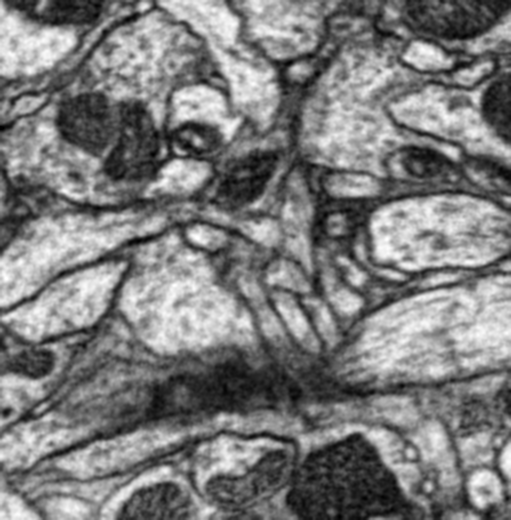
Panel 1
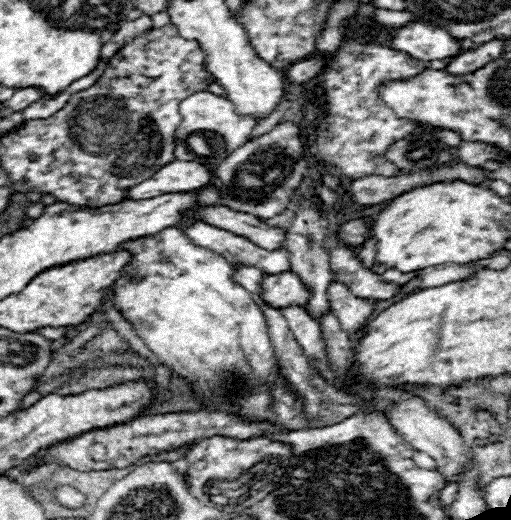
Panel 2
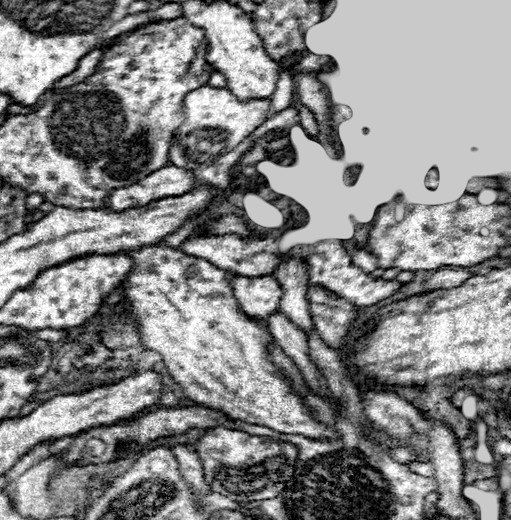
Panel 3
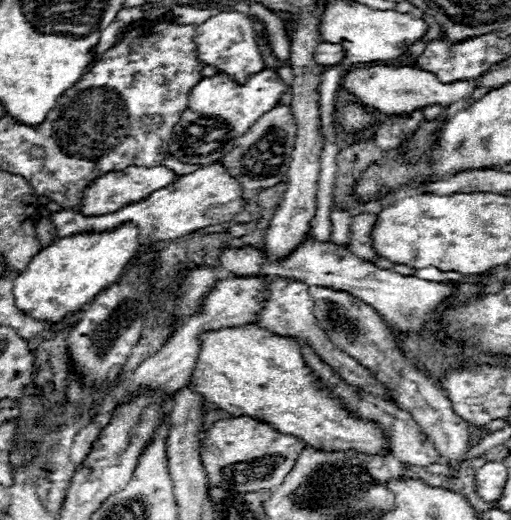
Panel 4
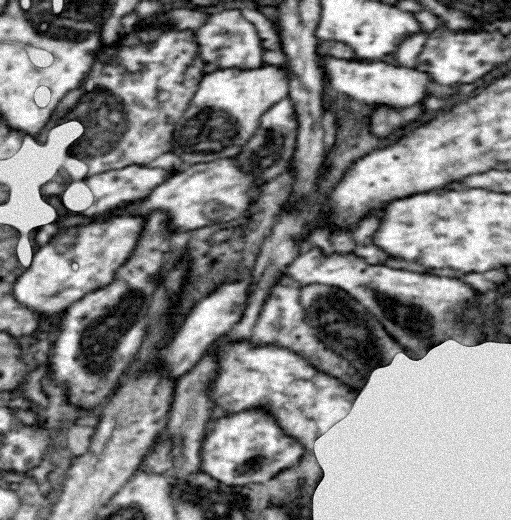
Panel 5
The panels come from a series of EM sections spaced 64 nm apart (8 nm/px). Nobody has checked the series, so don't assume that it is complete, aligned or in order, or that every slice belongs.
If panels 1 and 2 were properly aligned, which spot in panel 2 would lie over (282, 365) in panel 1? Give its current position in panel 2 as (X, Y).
(286, 368)

